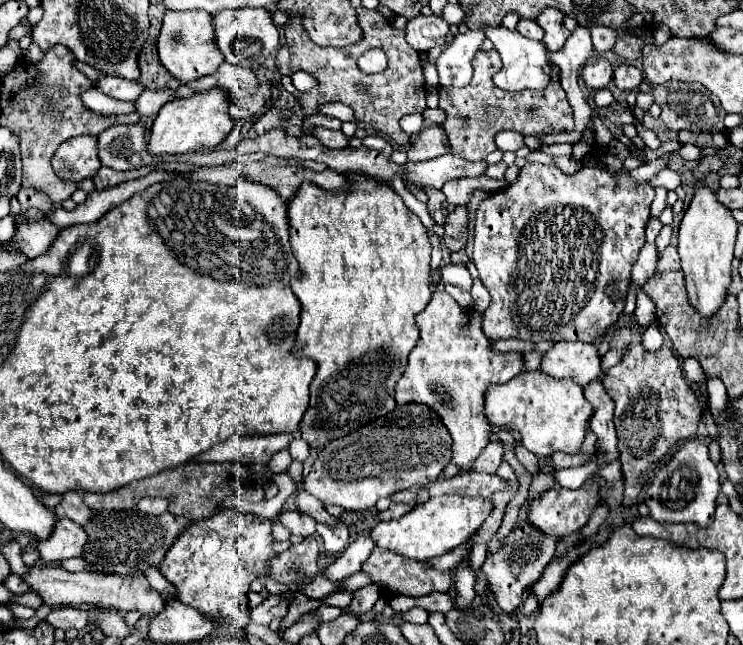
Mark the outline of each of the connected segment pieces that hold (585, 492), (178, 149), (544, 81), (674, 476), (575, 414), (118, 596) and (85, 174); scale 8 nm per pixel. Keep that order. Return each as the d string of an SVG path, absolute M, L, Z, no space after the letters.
M591 478L577 490L567 490L567 488L557 486L557 488L553 488L553 492L547 492L539 500L531 502L527 520L539 530L543 530L543 532L547 532L551 536L563 538L563 536L567 536L567 534L571 534L571 532L575 532L575 530L579 530L579 528L583 528L587 524L587 520L591 516L591 510L599 502L597 500L597 486L599 486L599 482L595 482Z
M213 88L209 92L199 92L189 98L177 98L161 106L159 116L153 122L151 138L147 140L147 148L155 156L163 154L187 154L211 150L225 140L225 136L233 128L233 120L229 114L229 100L221 88Z
M503 26L499 28L485 28L487 38L495 44L495 50L501 54L503 60L503 70L493 78L493 82L503 88L503 90L541 90L549 86L549 80L553 78L553 64L549 60L549 52L545 48L543 42L535 42L535 40L527 40L521 38L519 32L511 32Z
M689 440L671 456L671 460L665 466L653 472L645 490L645 504L649 506L651 518L661 524L663 522L671 522L671 524L693 522L705 528L713 522L715 500L719 496L719 490L721 490L719 472L709 458L707 446L697 440Z
M521 372L507 384L493 384L485 394L485 416L493 426L517 430L521 444L535 456L551 456L553 452L579 452L589 428L591 404L583 398L583 388L573 380L557 380L545 372Z
M33 566L23 580L39 592L47 606L59 604L93 604L93 606L113 606L121 612L139 610L147 616L155 616L163 610L163 598L149 586L145 576L113 576L103 572L67 572L61 566Z
M77 136L65 140L53 160L53 170L59 178L65 180L85 180L93 178L101 168L101 160L97 156L97 136Z

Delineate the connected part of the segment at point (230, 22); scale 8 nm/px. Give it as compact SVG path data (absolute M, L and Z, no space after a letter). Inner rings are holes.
M239 8L239 10L221 10L213 18L217 46L223 52L225 60L243 68L257 70L271 52L279 46L279 32L271 20L271 12L265 8ZM241 40L243 48L235 48L235 42ZM243 52L243 54L241 54Z

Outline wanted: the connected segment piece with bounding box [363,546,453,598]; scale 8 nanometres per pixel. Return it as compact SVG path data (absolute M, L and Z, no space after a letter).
M375 546L375 550L369 556L369 560L363 564L363 570L367 574L371 574L373 582L379 584L381 588L387 588L389 592L395 592L395 594L413 596L413 598L425 596L425 594L431 594L431 592L449 592L449 586L453 582L453 570L445 572L445 574L443 572L435 572L427 564L403 558L399 554L389 552L389 550L381 550L379 546Z

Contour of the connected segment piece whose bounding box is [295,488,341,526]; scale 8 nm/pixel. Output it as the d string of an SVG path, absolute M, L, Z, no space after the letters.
M301 488L295 492L295 496L297 496L297 510L309 514L315 522L321 522L321 524L327 524L327 526L337 526L337 524L341 524L339 518L327 514L327 510L321 506L321 502L319 502L315 496L307 494L307 492L301 490Z

